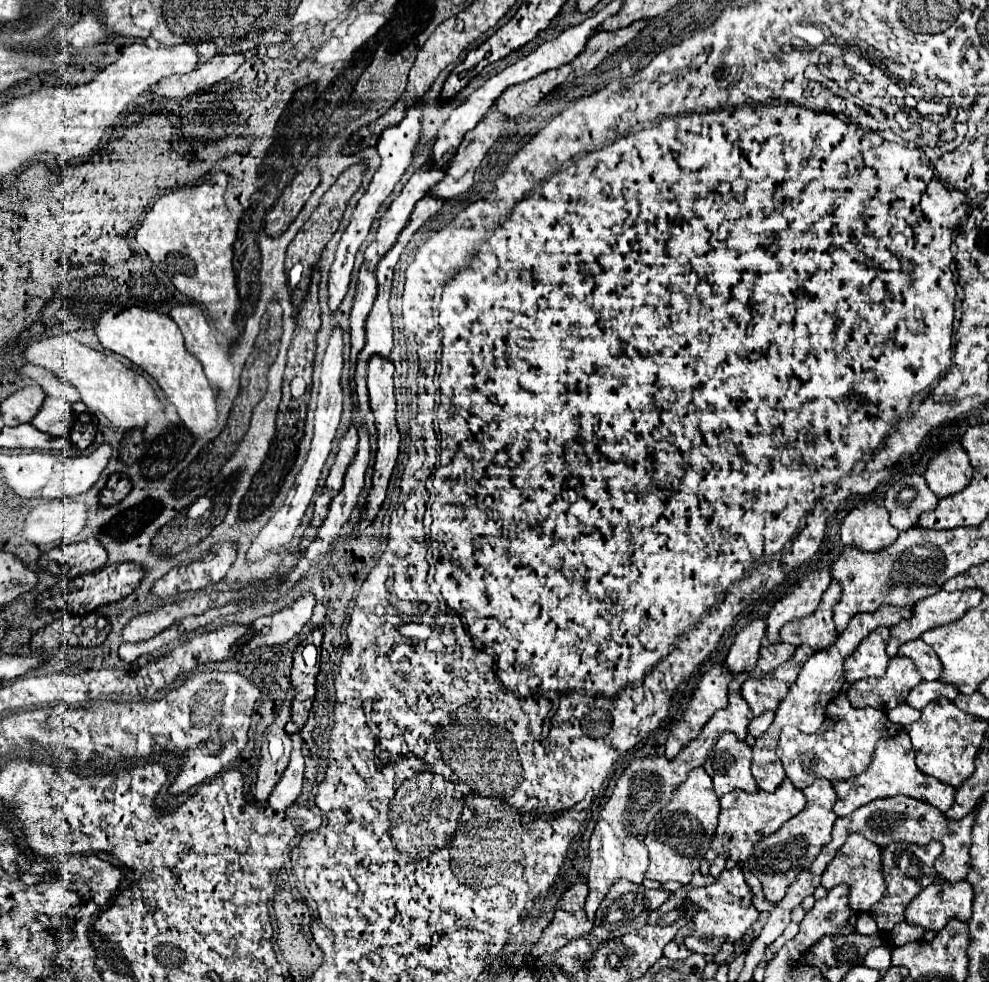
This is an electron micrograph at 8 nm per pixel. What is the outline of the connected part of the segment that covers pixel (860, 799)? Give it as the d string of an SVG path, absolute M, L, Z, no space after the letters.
M907 733L889 739L889 743L881 743L881 747L877 747L877 751L873 753L873 763L861 775L857 775L857 779L847 779L845 783L833 781L833 785L837 791L837 803L833 805L833 811L837 815L849 815L873 799L885 799L893 795L909 795L945 813L953 805L953 799L955 799L955 789L951 785L941 783L917 769L915 751L909 743Z

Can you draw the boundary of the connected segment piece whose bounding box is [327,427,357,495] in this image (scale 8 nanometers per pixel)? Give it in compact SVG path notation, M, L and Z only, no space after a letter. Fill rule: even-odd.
M349 427L347 435L341 439L339 443L339 453L335 457L335 463L331 467L331 473L327 477L327 489L331 491L331 495L339 489L339 485L343 483L343 475L349 467L349 463L353 461L353 455L357 451L357 429Z

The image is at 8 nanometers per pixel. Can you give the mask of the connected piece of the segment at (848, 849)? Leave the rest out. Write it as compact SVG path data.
M849 835L845 847L841 849L841 855L829 863L829 869L825 869L825 875L821 877L821 885L825 889L831 889L835 885L847 883L849 885L849 907L853 913L869 913L875 903L879 903L885 895L885 877L883 877L883 857L881 847L865 839L863 835Z

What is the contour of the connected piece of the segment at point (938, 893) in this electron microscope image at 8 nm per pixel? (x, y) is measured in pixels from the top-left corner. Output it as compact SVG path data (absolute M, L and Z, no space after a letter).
M967 879L957 883L933 883L921 891L905 911L905 921L925 927L927 931L939 931L949 917L967 921L971 915L973 887Z

